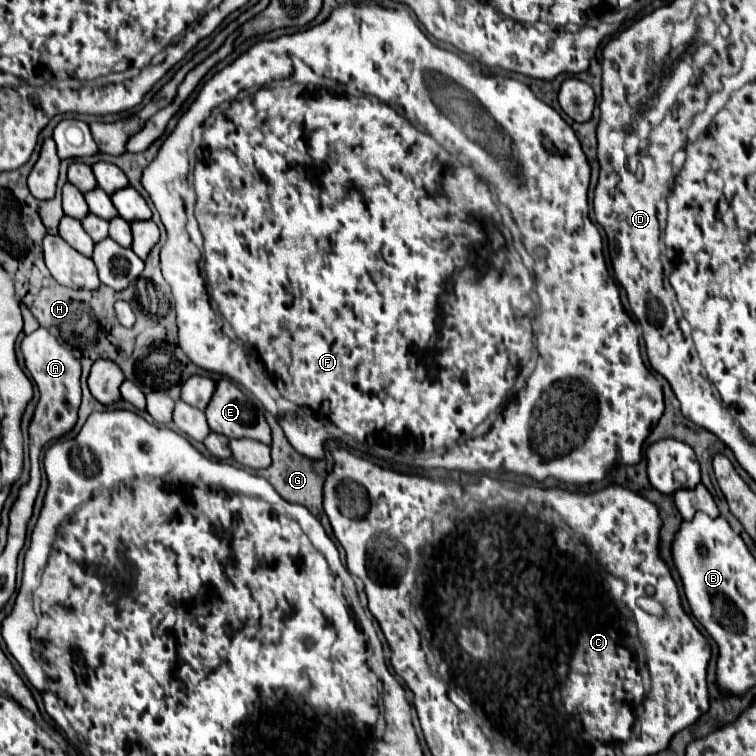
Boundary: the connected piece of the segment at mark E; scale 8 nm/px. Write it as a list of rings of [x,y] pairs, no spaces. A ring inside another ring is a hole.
[[[220,379],[216,383],[216,391],[214,391],[214,397],[212,401],[208,403],[206,407],[206,419],[208,419],[208,425],[214,433],[222,433],[230,439],[254,439],[254,441],[260,441],[264,445],[270,445],[272,443],[272,437],[270,437],[270,427],[264,419],[264,411],[262,407],[256,407],[232,381],[228,379]]]

